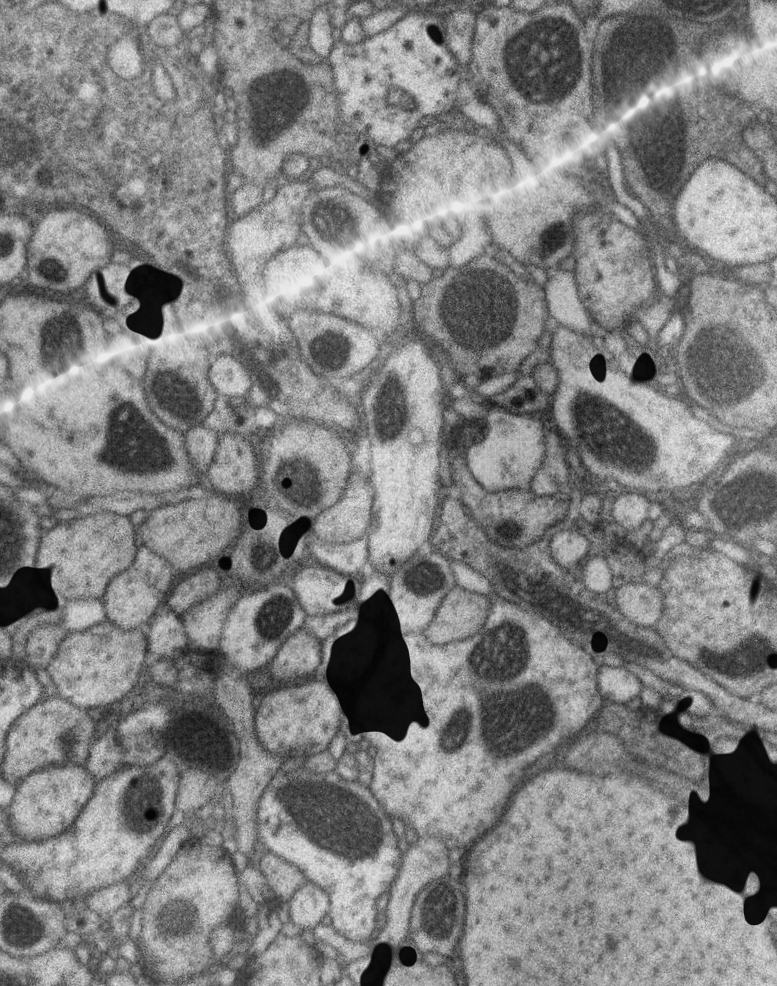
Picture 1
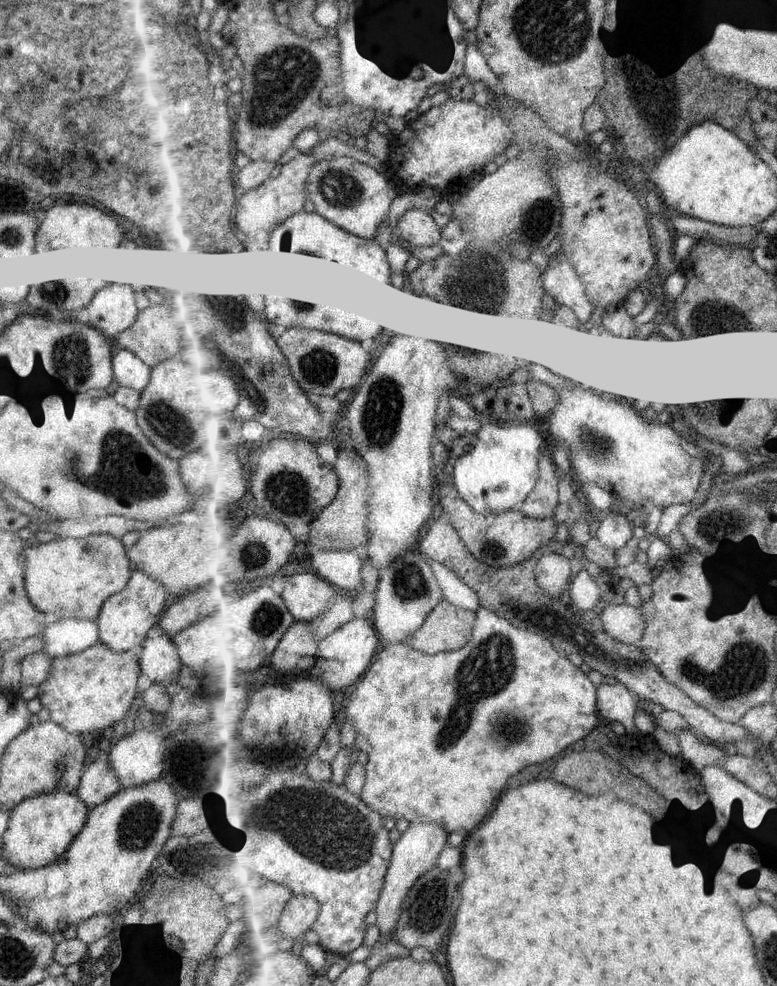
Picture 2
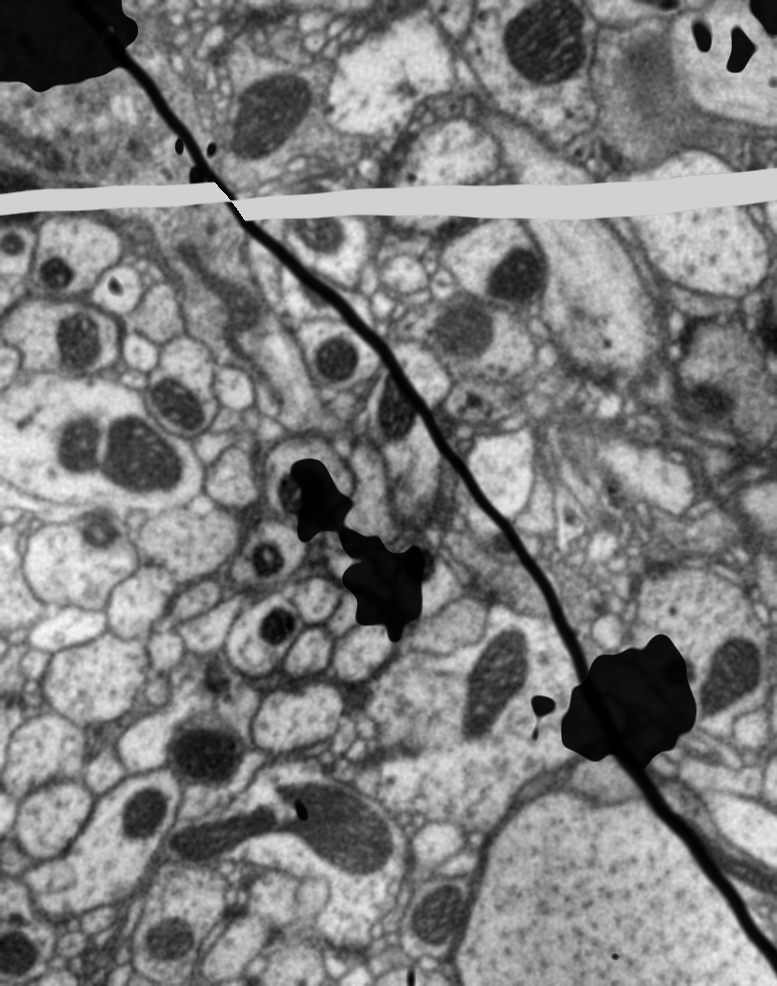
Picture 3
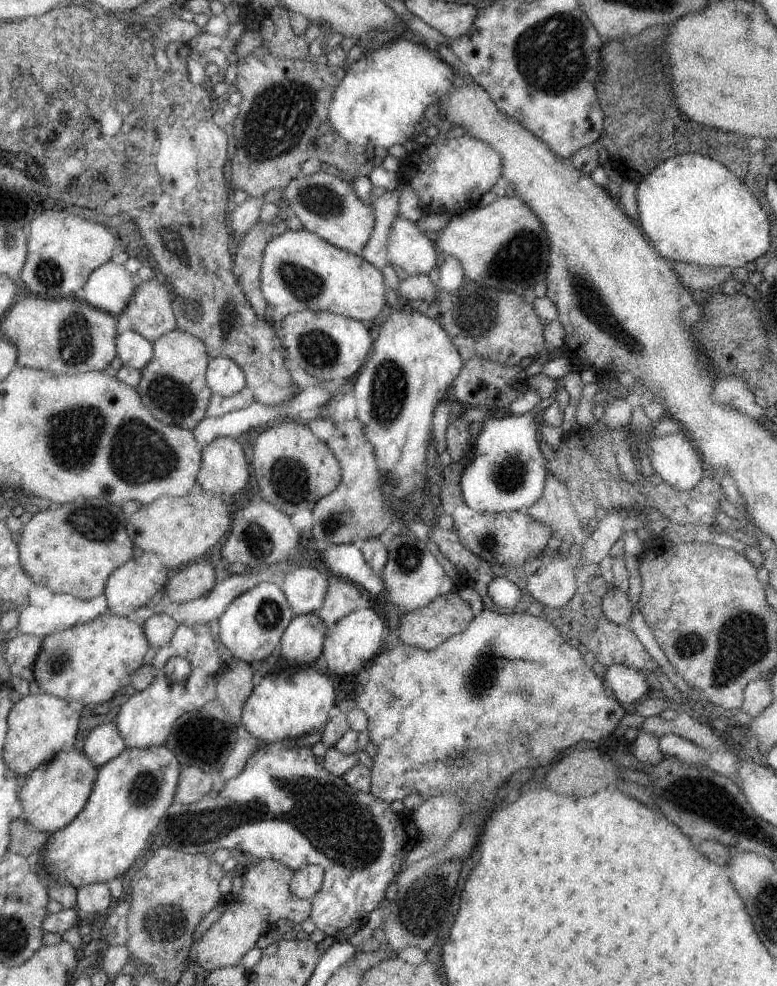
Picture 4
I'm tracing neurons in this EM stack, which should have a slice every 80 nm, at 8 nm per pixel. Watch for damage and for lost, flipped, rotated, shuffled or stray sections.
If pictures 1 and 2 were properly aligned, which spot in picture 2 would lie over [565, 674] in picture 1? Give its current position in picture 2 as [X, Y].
[554, 687]

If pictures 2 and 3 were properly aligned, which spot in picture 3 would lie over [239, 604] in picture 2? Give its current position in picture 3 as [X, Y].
[254, 612]

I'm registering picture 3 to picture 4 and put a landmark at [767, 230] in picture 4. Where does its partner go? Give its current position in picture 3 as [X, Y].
[764, 256]

